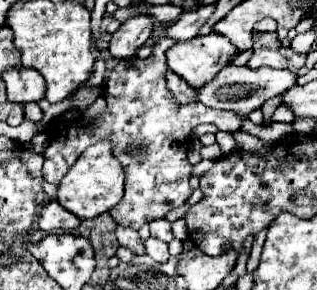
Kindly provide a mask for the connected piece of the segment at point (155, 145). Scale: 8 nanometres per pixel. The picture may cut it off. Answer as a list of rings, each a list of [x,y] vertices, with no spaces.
[[[172,38],[158,40],[152,48],[152,56],[146,60],[136,60],[130,70],[128,64],[114,66],[104,86],[104,98],[108,100],[106,112],[98,116],[85,114],[84,111],[101,95],[102,90],[99,86],[83,87],[74,96],[70,108],[56,116],[48,128],[50,144],[44,150],[42,172],[44,180],[50,184],[60,184],[64,170],[70,170],[88,146],[98,140],[110,140],[114,156],[126,170],[124,198],[110,210],[110,214],[116,216],[120,226],[132,226],[134,230],[146,222],[166,216],[172,208],[182,206],[190,198],[192,188],[188,178],[192,174],[192,164],[188,162],[188,148],[192,142],[192,130],[198,124],[212,122],[218,128],[238,132],[242,122],[248,118],[232,110],[214,110],[200,102],[178,104],[164,86],[164,72],[168,70],[166,50],[172,44],[176,44]]]

